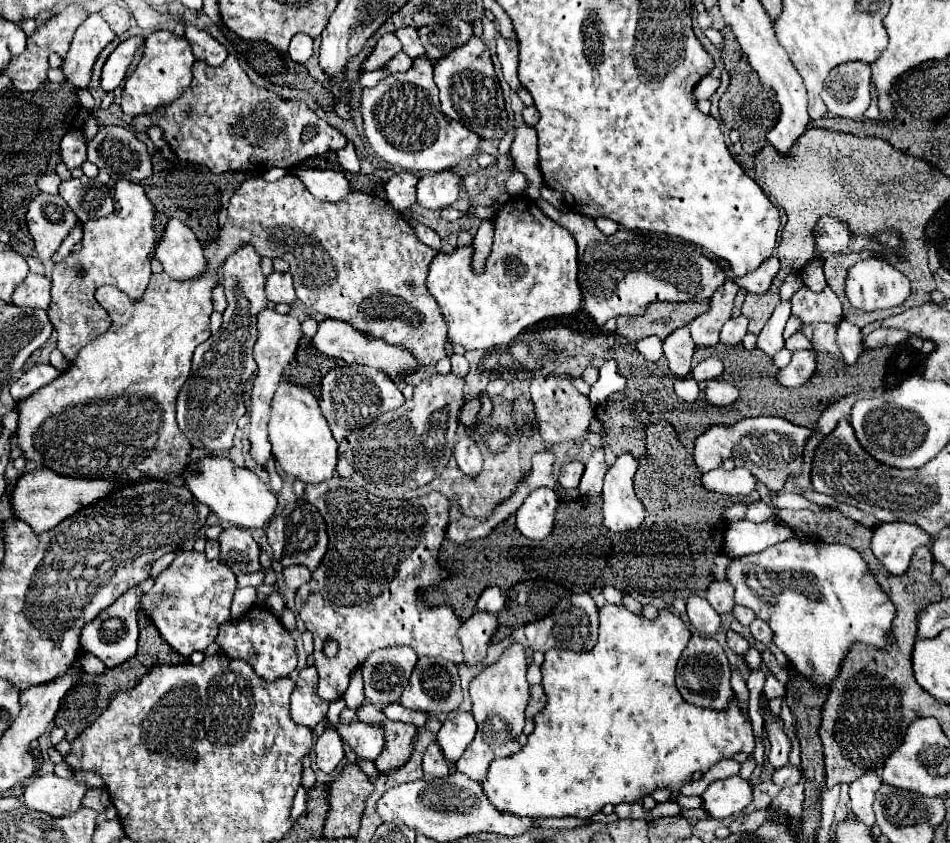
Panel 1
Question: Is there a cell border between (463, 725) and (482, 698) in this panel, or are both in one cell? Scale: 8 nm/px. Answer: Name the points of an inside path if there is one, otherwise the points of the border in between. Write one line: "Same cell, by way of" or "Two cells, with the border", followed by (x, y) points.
Two cells, with the border (453, 766), (463, 756), (477, 733), (477, 723), (471, 711)

